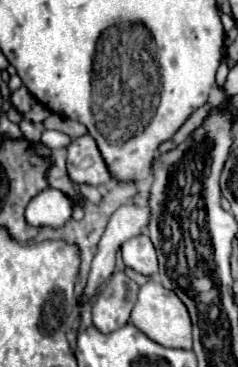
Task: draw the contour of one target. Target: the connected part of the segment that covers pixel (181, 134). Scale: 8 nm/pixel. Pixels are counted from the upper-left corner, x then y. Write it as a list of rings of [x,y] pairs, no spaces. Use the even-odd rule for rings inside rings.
[[[204,105],[204,107],[200,107],[198,111],[194,111],[194,113],[186,119],[186,123],[174,133],[172,141],[174,141],[174,143],[182,143],[198,125],[202,125],[202,121],[204,121],[204,117],[210,113],[210,109],[212,109],[210,105]]]

